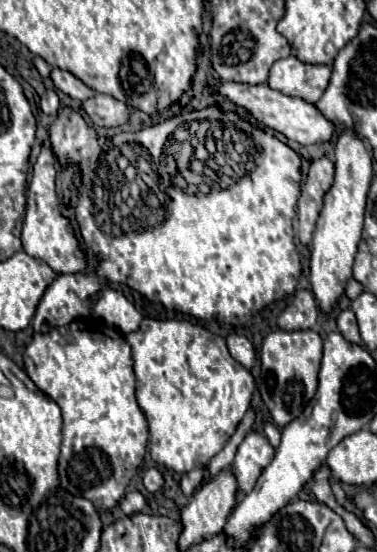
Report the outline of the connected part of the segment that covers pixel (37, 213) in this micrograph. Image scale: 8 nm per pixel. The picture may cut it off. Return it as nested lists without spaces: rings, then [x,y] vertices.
[[[41,147],[41,153],[37,157],[37,163],[33,167],[33,181],[29,189],[29,199],[27,199],[27,213],[25,213],[25,223],[23,223],[23,249],[29,251],[35,259],[45,259],[49,267],[57,273],[77,273],[85,269],[83,253],[79,249],[77,239],[73,237],[73,231],[69,227],[69,221],[59,213],[57,205],[57,193],[55,193],[55,157],[51,155],[49,147]]]

